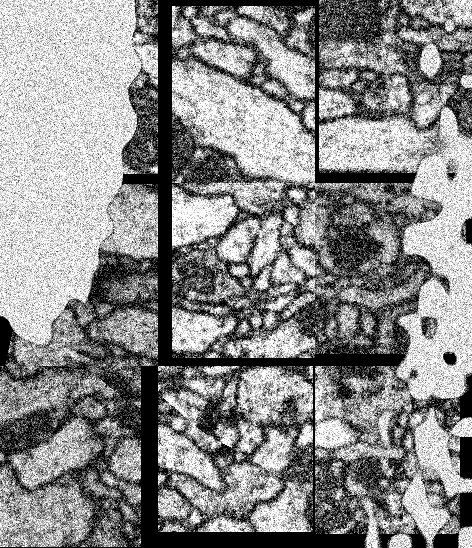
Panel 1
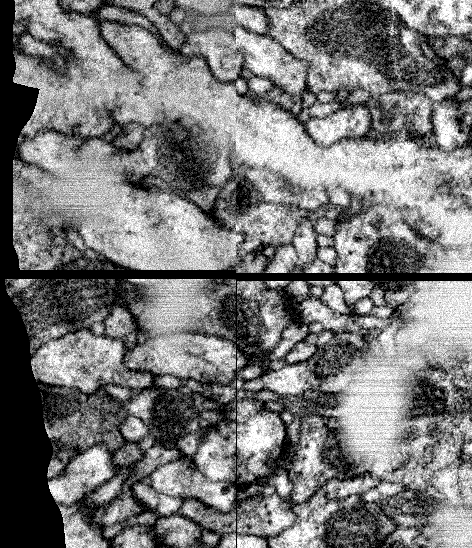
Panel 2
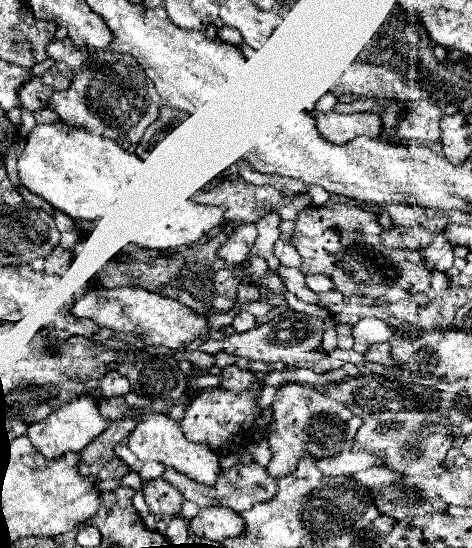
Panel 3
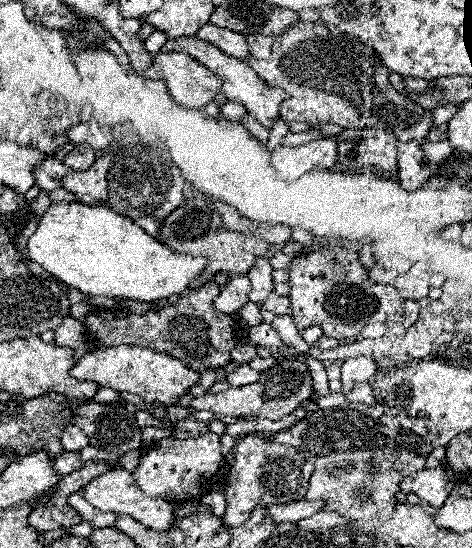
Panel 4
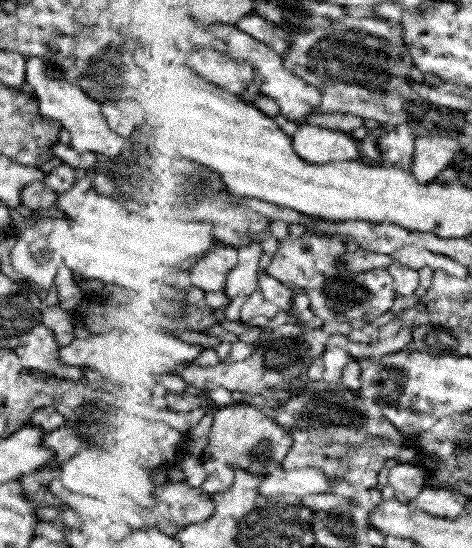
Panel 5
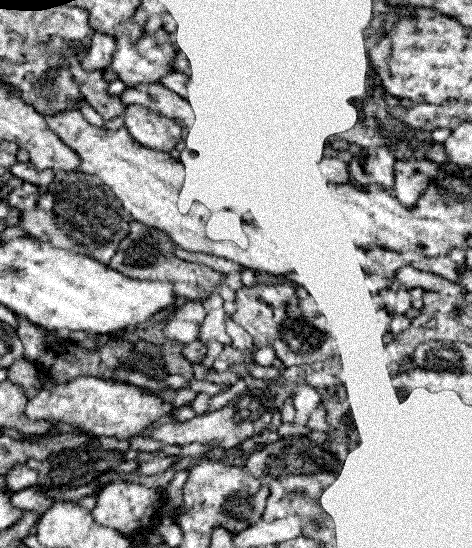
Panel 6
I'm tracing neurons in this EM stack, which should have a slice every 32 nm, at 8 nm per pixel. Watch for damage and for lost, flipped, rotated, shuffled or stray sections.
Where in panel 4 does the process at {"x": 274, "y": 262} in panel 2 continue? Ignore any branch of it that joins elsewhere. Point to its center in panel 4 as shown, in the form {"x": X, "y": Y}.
{"x": 235, "y": 295}

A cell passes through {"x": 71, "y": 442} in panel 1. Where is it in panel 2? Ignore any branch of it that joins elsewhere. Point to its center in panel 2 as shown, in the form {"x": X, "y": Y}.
{"x": 92, "y": 467}

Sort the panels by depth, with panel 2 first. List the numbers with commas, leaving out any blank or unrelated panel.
2, 4, 3, 6, 5, 1

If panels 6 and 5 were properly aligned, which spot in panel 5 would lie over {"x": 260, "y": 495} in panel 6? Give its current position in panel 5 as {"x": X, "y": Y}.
{"x": 281, "y": 446}

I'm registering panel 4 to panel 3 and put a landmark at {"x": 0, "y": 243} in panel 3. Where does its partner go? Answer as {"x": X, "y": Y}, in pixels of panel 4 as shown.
{"x": 11, "y": 316}

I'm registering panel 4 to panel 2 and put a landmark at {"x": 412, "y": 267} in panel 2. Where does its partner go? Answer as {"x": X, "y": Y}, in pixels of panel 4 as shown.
{"x": 365, "y": 308}

